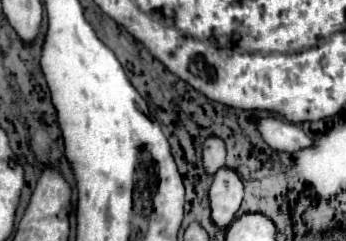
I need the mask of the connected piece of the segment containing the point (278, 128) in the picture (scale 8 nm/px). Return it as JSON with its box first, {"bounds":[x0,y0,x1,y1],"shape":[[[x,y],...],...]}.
{"bounds":[259,117,315,153],"shape":[[[269,117],[259,123],[259,131],[265,139],[265,143],[277,151],[297,153],[301,149],[313,147],[315,141],[309,139],[309,135],[295,123],[289,123],[281,117]]]}

